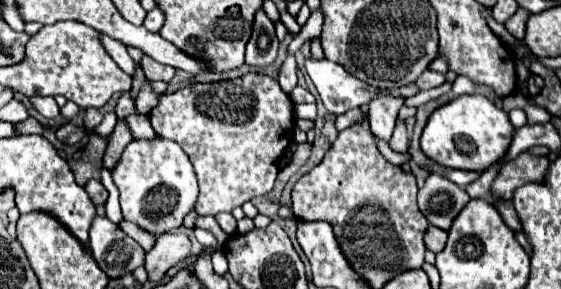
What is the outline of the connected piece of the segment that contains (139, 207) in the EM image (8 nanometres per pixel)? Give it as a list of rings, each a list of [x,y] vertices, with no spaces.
[[[132,140],[122,154],[122,160],[112,170],[112,180],[120,190],[120,206],[124,220],[160,236],[168,230],[180,228],[182,218],[194,208],[198,184],[194,168],[186,152],[172,140]]]

